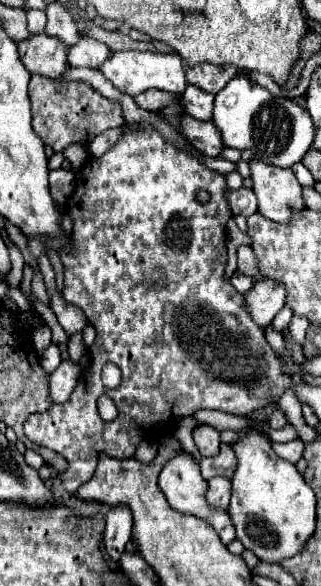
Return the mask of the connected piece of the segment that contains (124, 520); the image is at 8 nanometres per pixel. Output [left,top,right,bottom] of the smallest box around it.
[104,506,132,562]

